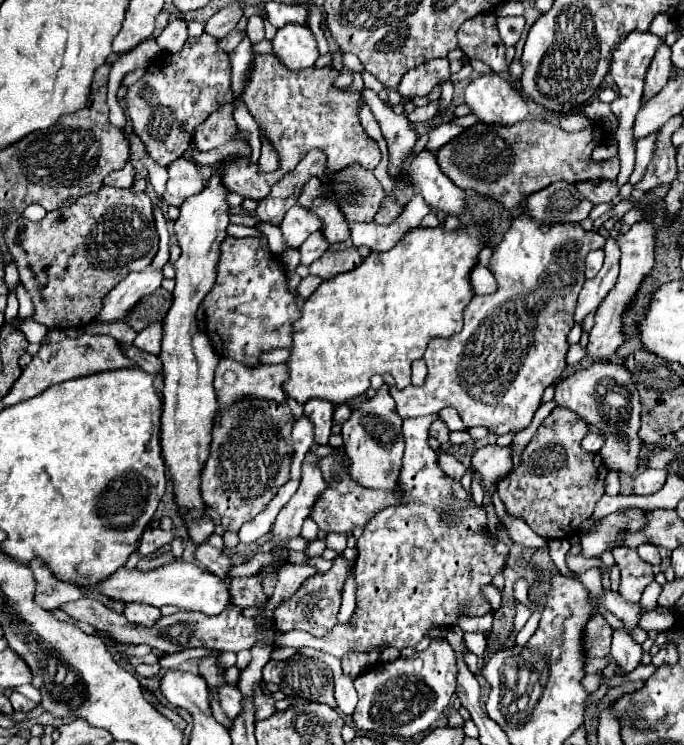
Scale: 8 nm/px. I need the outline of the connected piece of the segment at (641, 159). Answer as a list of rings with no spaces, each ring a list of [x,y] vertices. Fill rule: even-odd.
[[[652,132],[648,134],[646,138],[640,138],[638,144],[636,144],[636,166],[634,166],[634,172],[630,176],[630,184],[638,184],[646,172],[646,166],[650,164],[652,156],[654,156],[654,150],[656,150],[656,136],[658,132]]]

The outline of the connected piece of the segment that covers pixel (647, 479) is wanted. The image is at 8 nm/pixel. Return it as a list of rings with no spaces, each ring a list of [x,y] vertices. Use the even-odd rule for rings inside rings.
[[[645,468],[634,480],[634,493],[637,495],[649,495],[660,490],[667,478],[666,470],[654,470]]]

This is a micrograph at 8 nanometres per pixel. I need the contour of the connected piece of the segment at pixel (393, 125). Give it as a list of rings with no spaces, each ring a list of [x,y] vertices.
[[[364,90],[362,92],[366,98],[366,104],[372,108],[372,114],[376,116],[382,134],[388,142],[388,150],[390,150],[390,164],[388,164],[388,174],[392,180],[400,178],[400,168],[404,164],[404,160],[408,158],[408,154],[412,152],[418,134],[412,128],[412,122],[402,116],[402,114],[394,114],[380,98],[378,94],[374,94],[372,90]]]

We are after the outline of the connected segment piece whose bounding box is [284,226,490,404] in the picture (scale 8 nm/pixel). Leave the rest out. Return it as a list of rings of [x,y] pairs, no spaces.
[[[442,226],[438,228],[412,228],[392,250],[388,252],[372,252],[364,258],[364,262],[350,270],[348,274],[338,274],[332,280],[324,280],[322,286],[306,300],[304,308],[302,308],[302,318],[298,322],[294,322],[294,344],[290,348],[292,356],[288,360],[288,368],[290,368],[290,380],[284,382],[284,392],[294,398],[298,404],[308,402],[310,398],[324,398],[330,400],[334,404],[344,404],[348,398],[364,394],[370,388],[370,378],[374,374],[392,374],[392,378],[396,380],[396,388],[404,390],[410,382],[410,364],[412,360],[418,360],[424,356],[430,340],[434,338],[450,338],[452,334],[458,334],[462,330],[462,312],[464,308],[470,304],[474,290],[470,286],[470,272],[472,268],[478,264],[478,254],[482,248],[488,246],[488,238],[490,238],[490,230],[488,226],[468,226],[468,228],[460,228],[460,230],[444,230]]]

